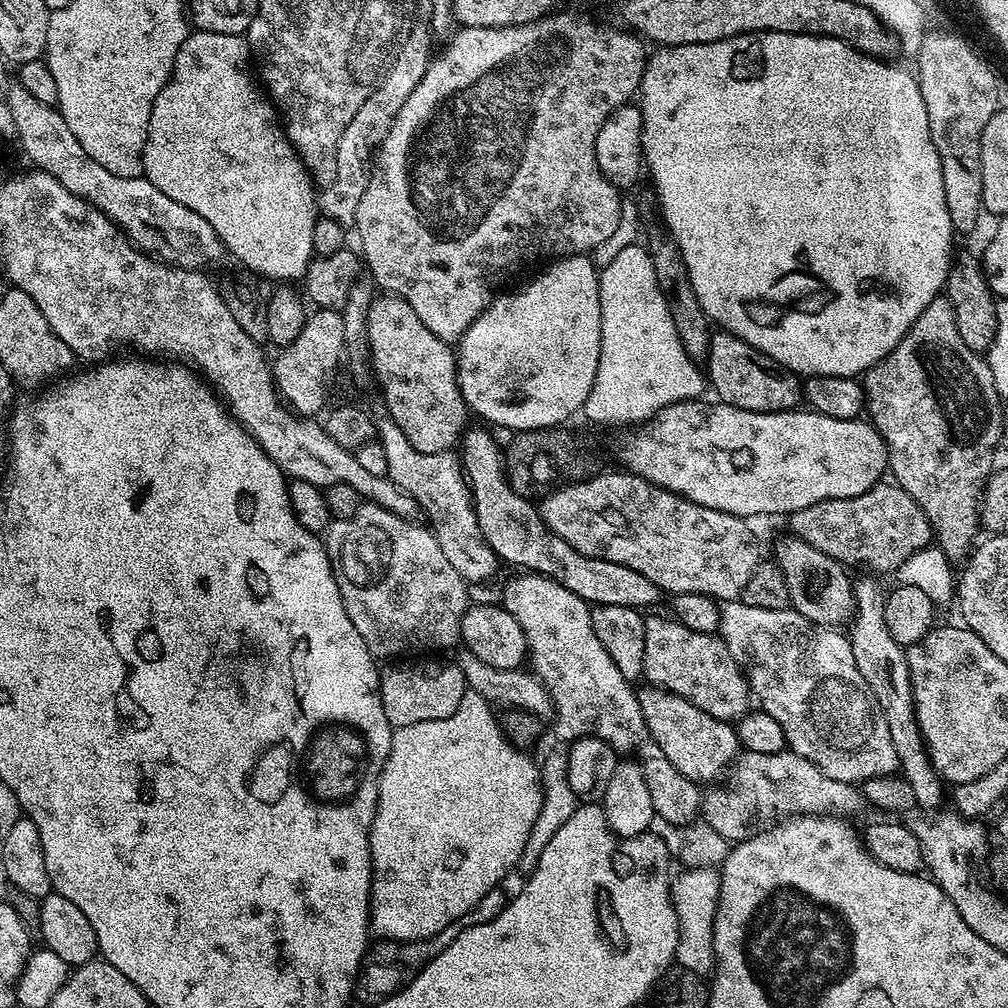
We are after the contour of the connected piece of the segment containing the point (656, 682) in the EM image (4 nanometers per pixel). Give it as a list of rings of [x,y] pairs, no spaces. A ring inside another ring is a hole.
[[[649,615],[644,621],[644,637],[646,638],[646,646],[644,647],[643,679],[651,687],[662,688],[665,692],[672,692],[675,696],[681,696],[686,702],[698,706],[698,710],[702,710],[719,720],[735,722],[748,713],[750,710],[748,677],[745,676],[743,668],[732,657],[730,650],[725,646],[719,635],[695,633],[694,630],[687,629],[675,618],[663,620],[660,616],[651,617]]]

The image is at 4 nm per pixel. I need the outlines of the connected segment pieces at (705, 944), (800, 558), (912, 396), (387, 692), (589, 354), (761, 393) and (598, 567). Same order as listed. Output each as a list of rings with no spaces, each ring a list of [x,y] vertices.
[[[691,867],[681,872],[682,874],[677,875],[672,883],[672,905],[676,916],[680,919],[680,941],[676,947],[674,960],[677,965],[680,964],[681,969],[696,972],[699,976],[705,977],[716,967],[716,956],[712,943],[714,942],[714,918],[720,897],[720,877],[713,867]]]
[[[791,534],[777,542],[774,562],[782,570],[791,607],[798,614],[821,626],[844,626],[851,621],[856,611],[856,593],[853,577],[844,573],[845,565]]]
[[[947,295],[936,296],[912,324],[894,350],[880,363],[863,373],[866,416],[880,432],[890,453],[890,472],[895,483],[909,492],[932,525],[935,543],[949,561],[956,562],[973,551],[976,528],[981,519],[980,498],[985,481],[994,471],[992,455],[1004,436],[1004,408],[995,389],[987,359],[970,350],[958,334],[954,306]]]
[[[412,658],[410,662],[400,660],[381,667],[379,678],[379,696],[387,721],[398,729],[417,722],[437,721],[448,718],[458,710],[462,698],[468,691],[465,674],[461,667],[444,666],[434,658]]]
[[[587,255],[566,256],[551,261],[549,268],[544,268],[529,284],[516,288],[513,292],[505,291],[497,295],[484,313],[474,321],[466,330],[466,334],[460,337],[455,345],[456,354],[456,381],[460,387],[460,393],[465,404],[473,413],[476,412],[484,420],[492,424],[501,424],[511,430],[523,430],[525,428],[554,428],[563,425],[563,420],[571,418],[575,412],[579,413],[584,407],[586,398],[594,386],[594,378],[598,374],[598,358],[602,350],[602,306],[600,305],[600,274],[595,264]]]
[[[723,330],[712,332],[706,357],[706,380],[711,391],[712,388],[716,391],[715,399],[719,403],[751,412],[786,412],[795,409],[802,400],[802,380],[794,373],[775,364],[754,346],[742,342],[742,338]]]
[[[469,427],[460,440],[461,465],[469,488],[472,489],[475,516],[487,544],[499,561],[518,566],[520,570],[550,576],[587,601],[589,605],[618,605],[645,610],[656,605],[664,594],[644,574],[605,559],[579,554],[568,542],[558,538],[545,526],[537,505],[518,495],[508,484],[504,467],[503,447],[482,428]]]

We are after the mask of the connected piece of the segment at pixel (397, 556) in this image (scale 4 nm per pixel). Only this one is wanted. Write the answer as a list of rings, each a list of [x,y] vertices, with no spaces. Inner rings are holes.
[[[361,503],[358,514],[349,520],[333,519],[323,537],[324,547],[332,563],[332,572],[342,594],[342,606],[354,622],[354,630],[362,634],[362,642],[374,658],[400,658],[408,654],[438,654],[443,648],[460,640],[460,619],[470,606],[469,585],[450,566],[442,546],[438,546],[436,533],[431,527],[407,520],[377,504]]]

